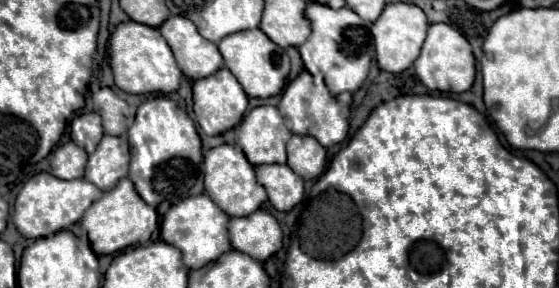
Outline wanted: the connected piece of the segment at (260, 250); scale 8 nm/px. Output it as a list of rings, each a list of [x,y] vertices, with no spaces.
[[[256,210],[244,218],[230,218],[230,242],[234,250],[264,262],[282,248],[282,230],[270,212]]]

